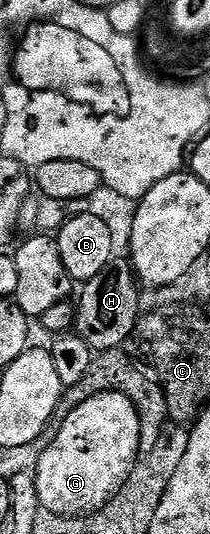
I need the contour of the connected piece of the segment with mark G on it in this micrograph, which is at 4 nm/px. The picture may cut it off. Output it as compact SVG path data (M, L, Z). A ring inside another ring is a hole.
M109 391L106 394L93 396L85 400L70 412L65 420L65 428L57 432L57 440L49 444L49 449L39 454L39 463L33 466L37 480L39 505L48 515L62 515L65 518L78 518L92 514L103 506L111 504L111 497L118 493L124 483L124 475L131 467L132 454L135 454L138 423L136 422L136 406L124 394Z

